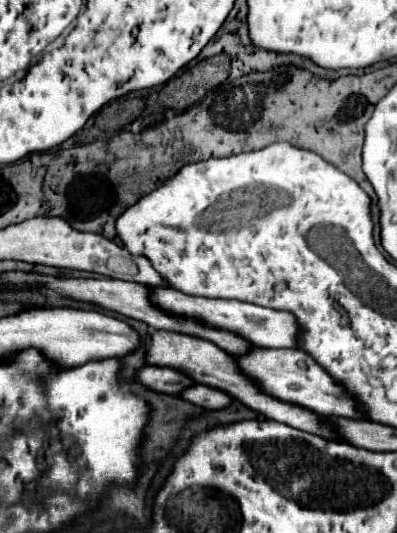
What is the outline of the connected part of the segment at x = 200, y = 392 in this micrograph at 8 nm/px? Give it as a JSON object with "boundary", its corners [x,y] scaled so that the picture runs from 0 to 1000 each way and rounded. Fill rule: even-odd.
{"boundary":[[[489,722],[469,734],[458,734],[453,745],[499,760],[499,764],[509,764],[509,767],[524,767],[524,771],[569,767],[589,752],[574,737],[559,737],[549,730],[529,730],[524,722]]]}

